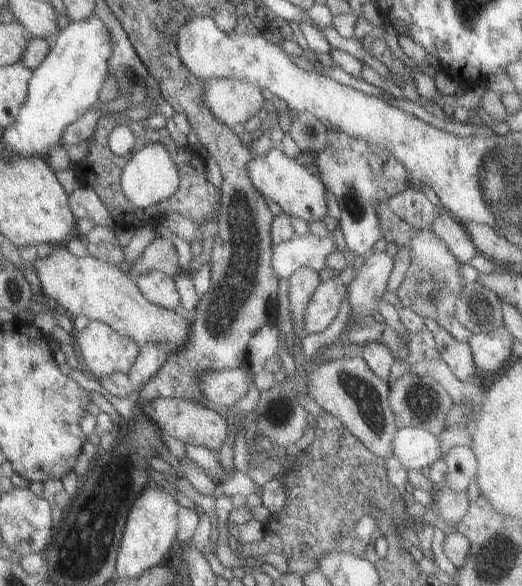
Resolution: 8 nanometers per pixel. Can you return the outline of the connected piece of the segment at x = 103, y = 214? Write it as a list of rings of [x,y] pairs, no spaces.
[[[80,184],[70,196],[67,196],[67,200],[75,220],[83,217],[90,218],[97,226],[115,228],[108,210],[100,203],[92,186]]]

